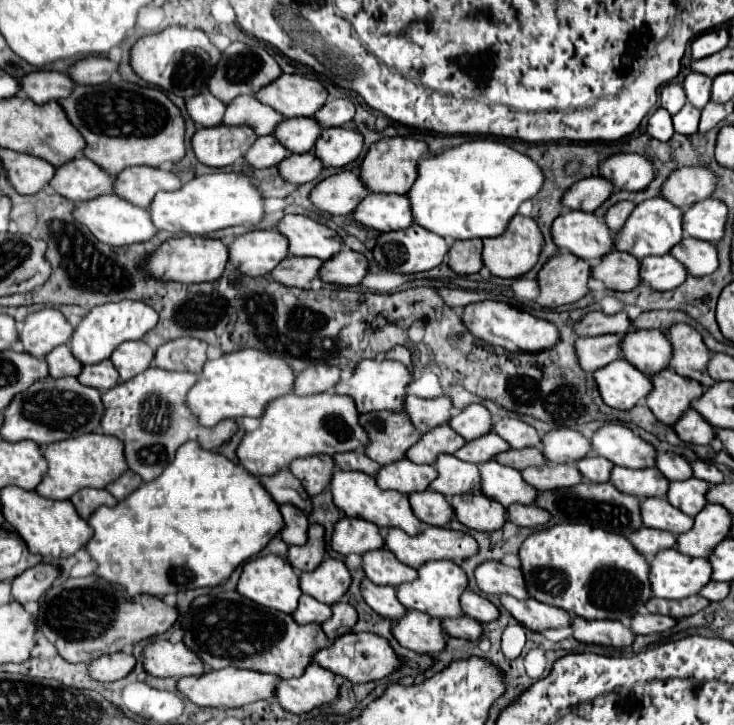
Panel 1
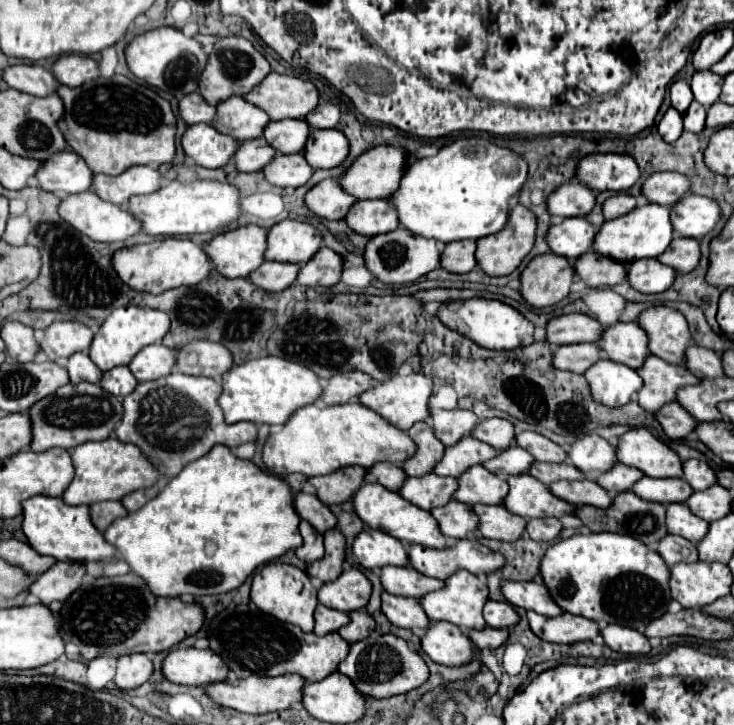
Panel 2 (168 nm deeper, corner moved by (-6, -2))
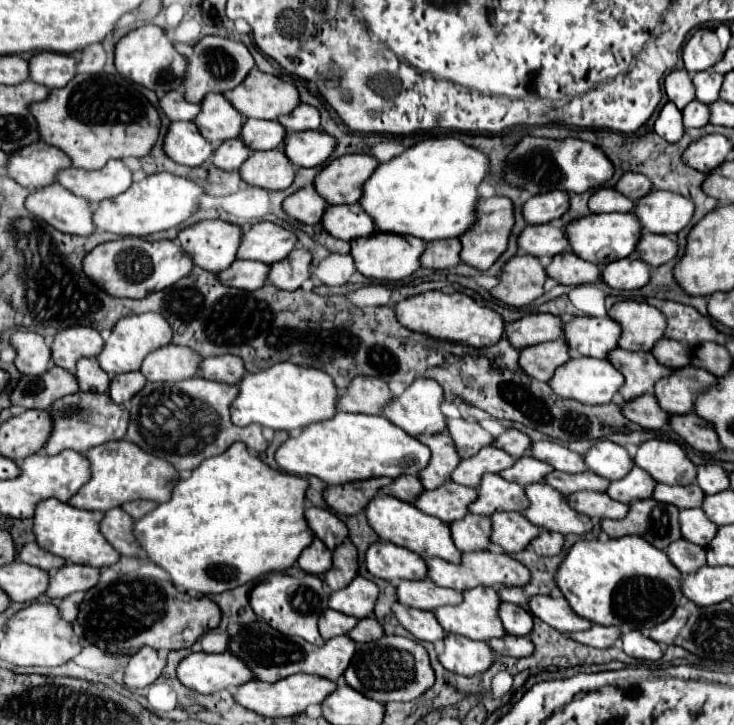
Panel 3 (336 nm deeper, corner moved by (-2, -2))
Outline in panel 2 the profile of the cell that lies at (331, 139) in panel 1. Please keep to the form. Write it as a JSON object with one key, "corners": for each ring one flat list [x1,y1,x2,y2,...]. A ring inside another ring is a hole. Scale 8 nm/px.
{"corners":[[338,128,312,130,304,148,304,158,314,168,336,168,350,154,350,142]]}

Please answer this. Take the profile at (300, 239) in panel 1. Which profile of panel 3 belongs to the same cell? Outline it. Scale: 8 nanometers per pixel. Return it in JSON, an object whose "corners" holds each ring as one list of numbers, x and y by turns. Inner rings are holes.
{"corners":[[256,222,244,230,244,240,240,240,238,258,272,264,286,258,294,248,296,236,290,230,272,222]]}

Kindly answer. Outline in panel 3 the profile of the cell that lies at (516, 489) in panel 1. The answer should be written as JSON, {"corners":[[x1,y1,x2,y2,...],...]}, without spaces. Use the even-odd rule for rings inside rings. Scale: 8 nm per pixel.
{"corners":[[548,484,526,486,530,508,524,516,538,528,560,532,560,534,586,534,592,530,592,520,568,506,568,500]]}

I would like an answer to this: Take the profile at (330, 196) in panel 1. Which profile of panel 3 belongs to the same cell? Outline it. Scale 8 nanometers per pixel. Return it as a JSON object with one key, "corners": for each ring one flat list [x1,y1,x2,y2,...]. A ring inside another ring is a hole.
{"corners":[[314,186,300,188,284,200,284,212,302,224,318,224,326,206,326,200,314,190]]}

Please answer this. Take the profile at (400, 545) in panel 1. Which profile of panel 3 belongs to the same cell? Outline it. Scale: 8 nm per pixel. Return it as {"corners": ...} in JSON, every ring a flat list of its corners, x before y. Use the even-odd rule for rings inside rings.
{"corners":[[470,552,462,556,462,564,452,564,440,558,428,560,428,578,434,580,438,586,452,588,458,592,476,588,476,586,526,586,528,584,528,568,514,560,510,554,492,554,492,552]]}

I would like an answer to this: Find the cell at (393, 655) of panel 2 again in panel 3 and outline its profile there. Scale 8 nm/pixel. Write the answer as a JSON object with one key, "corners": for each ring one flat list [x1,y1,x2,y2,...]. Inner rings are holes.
{"corners":[[384,636,376,642,360,644,348,670,344,672,348,686,376,702,410,702,434,686,434,670,428,652,416,640,404,636]]}

